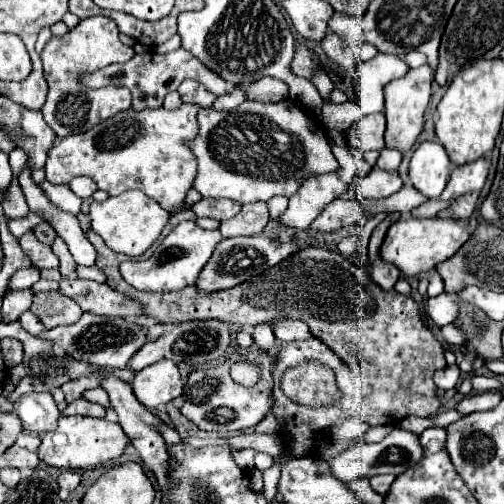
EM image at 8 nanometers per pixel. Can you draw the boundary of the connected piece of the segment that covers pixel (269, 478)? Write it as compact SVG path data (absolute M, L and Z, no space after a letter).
M273 464L263 472L264 496L267 503L271 502L277 492L277 484L280 478L280 465Z

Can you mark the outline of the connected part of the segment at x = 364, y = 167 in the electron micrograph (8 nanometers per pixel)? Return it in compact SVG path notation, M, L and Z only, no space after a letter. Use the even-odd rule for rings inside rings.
M348 147L349 151L351 151L351 154L353 157L357 159L357 173L356 175L359 177L366 176L372 169L372 167L365 161L363 153L359 151L358 149Z

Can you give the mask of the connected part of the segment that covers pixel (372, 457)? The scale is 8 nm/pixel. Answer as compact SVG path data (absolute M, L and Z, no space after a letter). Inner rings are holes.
M395 427L393 433L387 435L383 441L355 445L355 447L343 451L341 455L329 459L329 465L331 465L333 475L337 479L341 479L343 483L349 483L357 477L373 477L373 475L379 475L379 473L401 475L409 467L417 465L421 459L423 459L423 449L421 449L421 443L419 443L419 435L415 435L415 433L411 433L403 427Z

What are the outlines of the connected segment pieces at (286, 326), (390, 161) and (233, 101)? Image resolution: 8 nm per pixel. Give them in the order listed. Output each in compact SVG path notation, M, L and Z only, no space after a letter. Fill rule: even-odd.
M291 319L277 321L277 325L273 325L273 331L275 331L275 337L279 341L297 341L297 339L311 337L311 331L307 329L305 323L291 321Z
M383 149L381 155L379 155L379 159L377 159L377 167L385 169L385 171L397 171L399 163L401 163L401 153L399 151L387 151L387 149Z
M227 93L227 97L219 97L215 101L215 109L233 109L235 105L239 105L239 93Z

